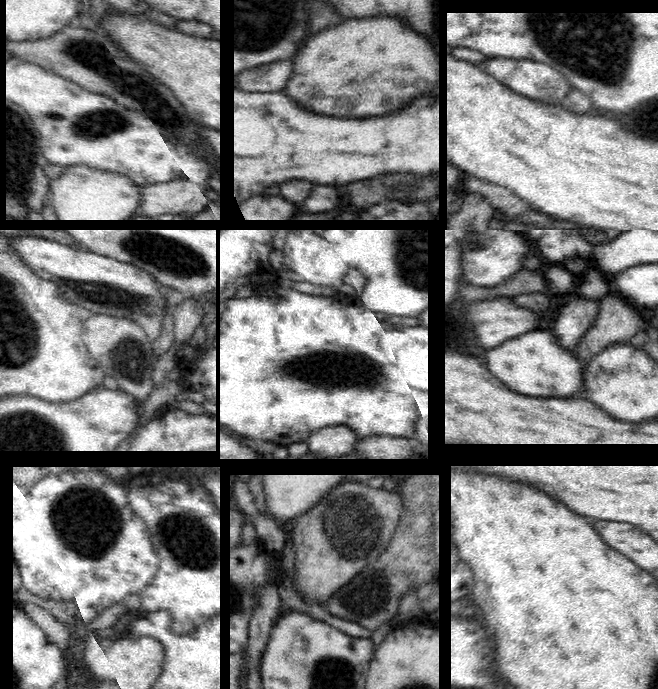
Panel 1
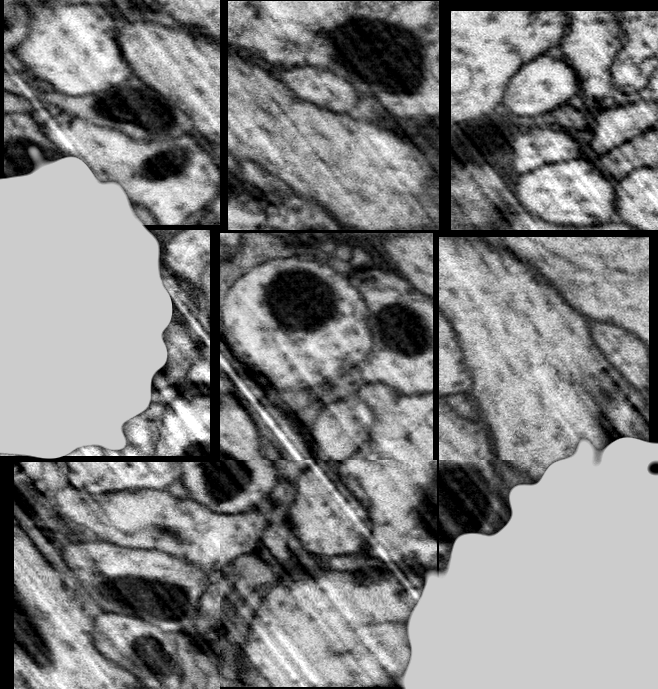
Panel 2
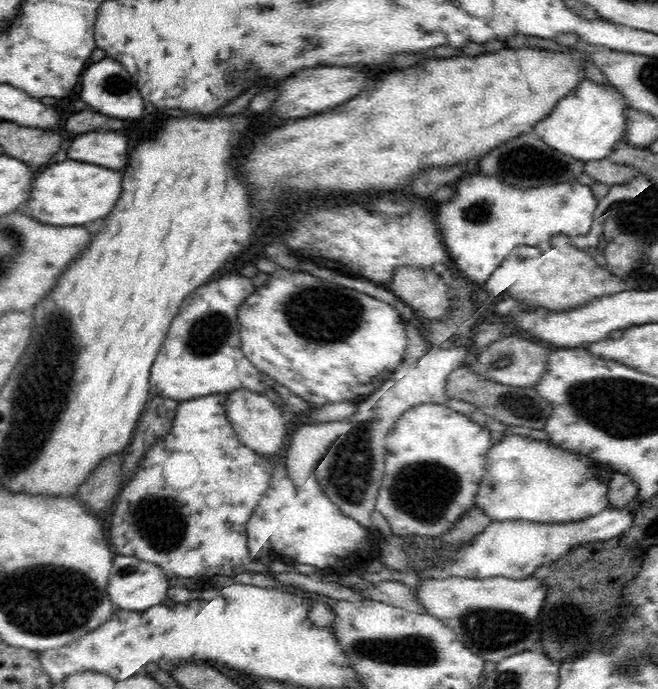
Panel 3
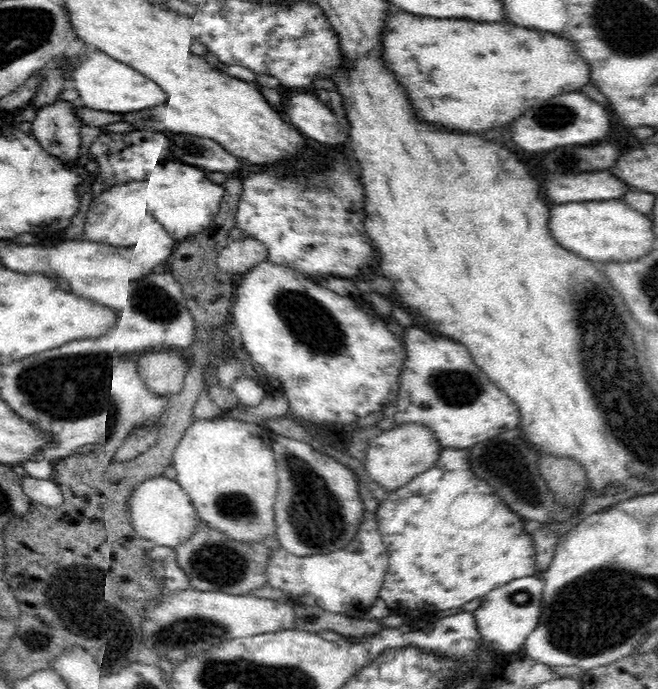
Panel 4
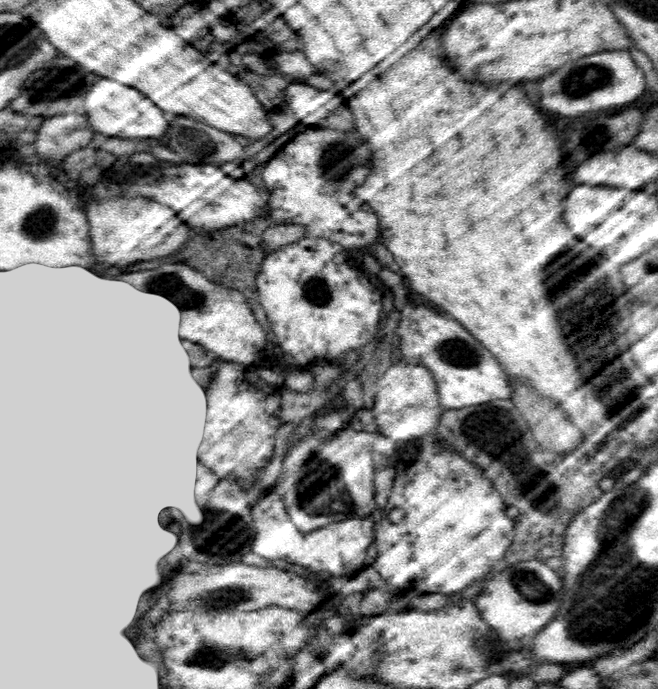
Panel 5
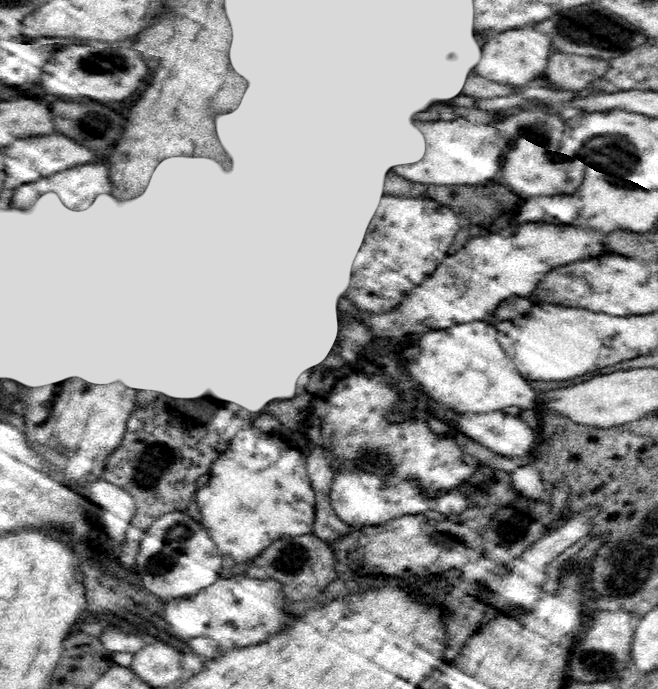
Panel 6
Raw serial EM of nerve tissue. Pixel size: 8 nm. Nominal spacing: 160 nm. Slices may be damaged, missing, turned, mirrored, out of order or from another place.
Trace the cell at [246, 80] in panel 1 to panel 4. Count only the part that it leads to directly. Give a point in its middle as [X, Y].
[507, 615]

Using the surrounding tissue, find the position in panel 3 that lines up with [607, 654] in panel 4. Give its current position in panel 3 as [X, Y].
[29, 636]

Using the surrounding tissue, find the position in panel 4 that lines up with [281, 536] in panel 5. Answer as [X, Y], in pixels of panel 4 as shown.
[284, 564]

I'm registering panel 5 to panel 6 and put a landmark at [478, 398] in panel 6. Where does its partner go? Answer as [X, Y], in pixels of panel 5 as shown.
[223, 440]

